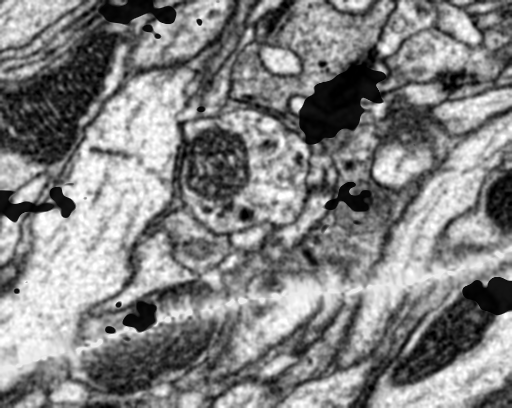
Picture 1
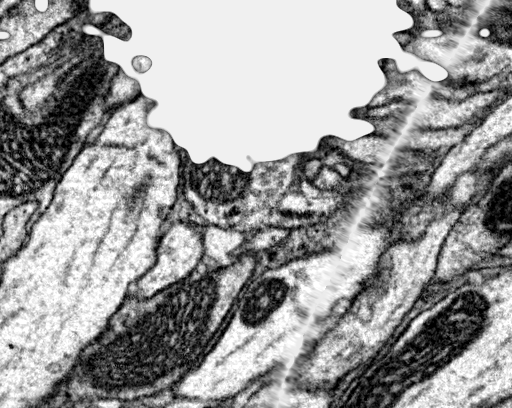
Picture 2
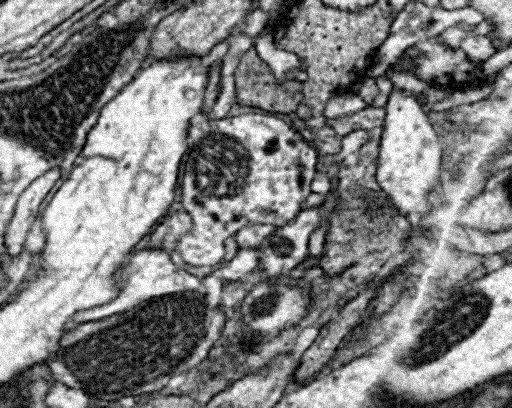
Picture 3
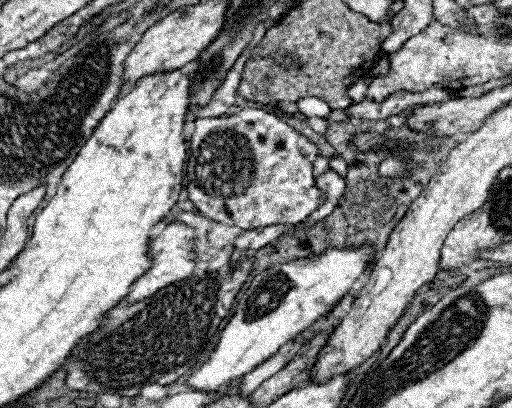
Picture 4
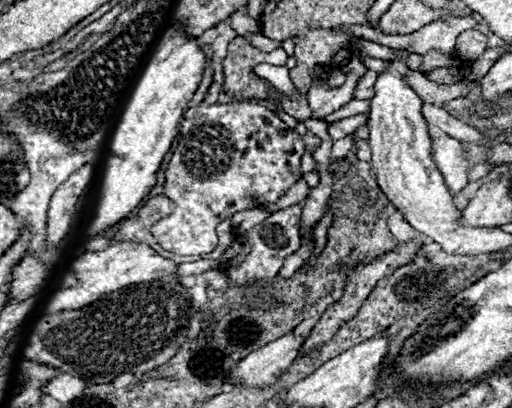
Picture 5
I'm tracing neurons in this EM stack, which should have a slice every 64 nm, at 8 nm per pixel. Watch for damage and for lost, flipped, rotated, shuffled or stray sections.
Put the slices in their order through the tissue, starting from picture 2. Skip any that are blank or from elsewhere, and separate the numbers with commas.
2, 4, 1, 3, 5

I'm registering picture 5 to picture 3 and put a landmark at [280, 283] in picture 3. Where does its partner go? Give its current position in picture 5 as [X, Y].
[275, 273]

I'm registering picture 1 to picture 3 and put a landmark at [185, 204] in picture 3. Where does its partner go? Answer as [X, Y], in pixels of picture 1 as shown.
[181, 200]

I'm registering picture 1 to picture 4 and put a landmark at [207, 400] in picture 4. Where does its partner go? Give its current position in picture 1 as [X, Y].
[214, 398]

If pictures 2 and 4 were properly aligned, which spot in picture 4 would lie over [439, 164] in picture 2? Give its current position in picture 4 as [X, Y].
[437, 169]

